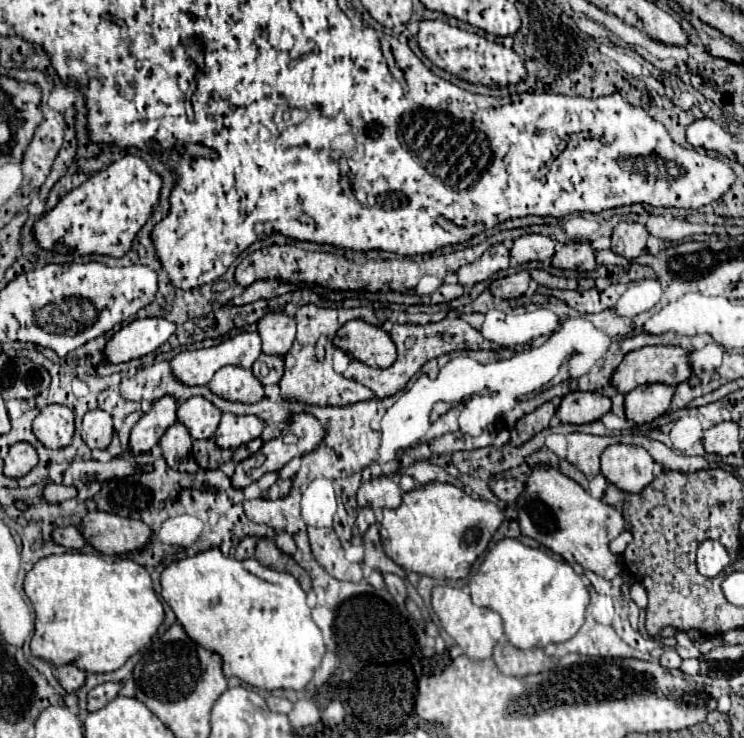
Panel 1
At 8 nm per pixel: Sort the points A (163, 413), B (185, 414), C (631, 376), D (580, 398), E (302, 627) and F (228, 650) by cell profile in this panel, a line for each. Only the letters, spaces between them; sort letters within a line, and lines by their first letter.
A
B
C
D
E F

